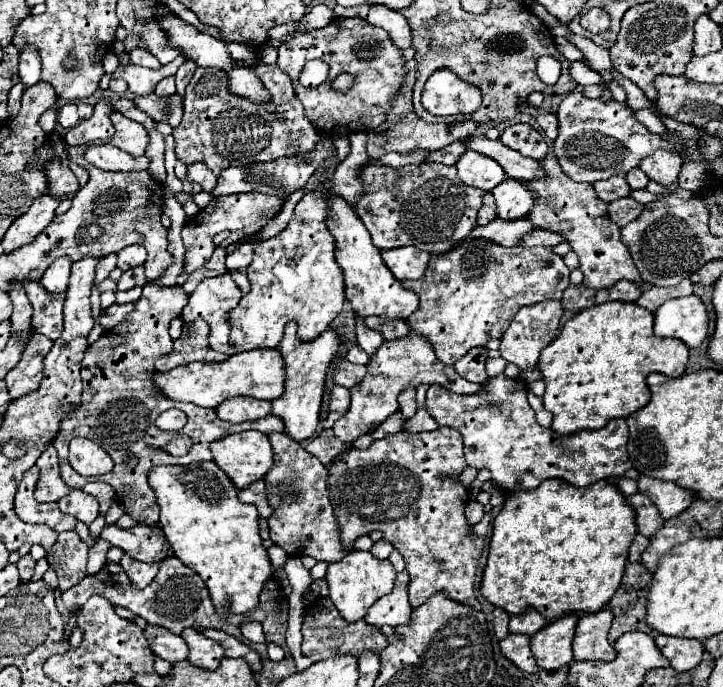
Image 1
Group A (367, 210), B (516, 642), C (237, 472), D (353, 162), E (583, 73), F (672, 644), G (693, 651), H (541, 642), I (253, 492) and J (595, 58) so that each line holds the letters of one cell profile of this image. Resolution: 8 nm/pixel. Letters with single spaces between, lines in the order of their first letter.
A
B
C
D
E
F G
H
I
J

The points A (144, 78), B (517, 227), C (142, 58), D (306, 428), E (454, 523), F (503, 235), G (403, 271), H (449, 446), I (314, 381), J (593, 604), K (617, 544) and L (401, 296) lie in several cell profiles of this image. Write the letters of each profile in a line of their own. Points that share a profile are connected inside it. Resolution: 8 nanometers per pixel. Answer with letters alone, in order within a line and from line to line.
A
B F
C
D I
E H
G
J K
L

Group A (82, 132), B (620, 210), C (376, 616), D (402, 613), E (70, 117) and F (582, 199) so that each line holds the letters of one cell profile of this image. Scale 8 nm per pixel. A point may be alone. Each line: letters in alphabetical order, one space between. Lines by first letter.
A
B
C D
E
F

